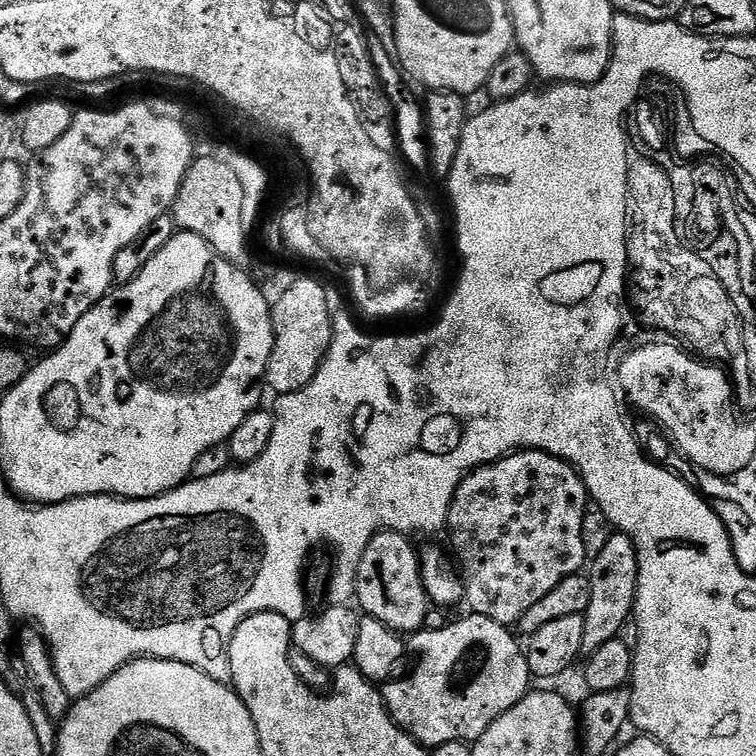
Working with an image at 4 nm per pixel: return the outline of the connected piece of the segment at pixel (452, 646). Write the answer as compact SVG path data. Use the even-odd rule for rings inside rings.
M467 614L461 620L436 628L433 632L421 630L411 637L420 661L412 676L405 680L393 678L383 685L384 707L390 718L403 732L413 736L419 744L431 750L446 742L467 740L475 742L510 706L514 706L530 691L530 673L525 649L511 636L505 625L485 616Z

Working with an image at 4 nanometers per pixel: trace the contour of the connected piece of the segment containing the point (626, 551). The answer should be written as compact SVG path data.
M614 534L606 546L602 546L602 554L598 554L591 561L592 572L590 579L592 589L590 590L590 606L584 613L585 636L582 638L582 648L585 653L590 654L598 650L598 646L606 646L606 642L617 639L624 628L624 623L629 623L636 607L636 583L638 582L638 558L636 557L636 547L630 537L623 534Z

